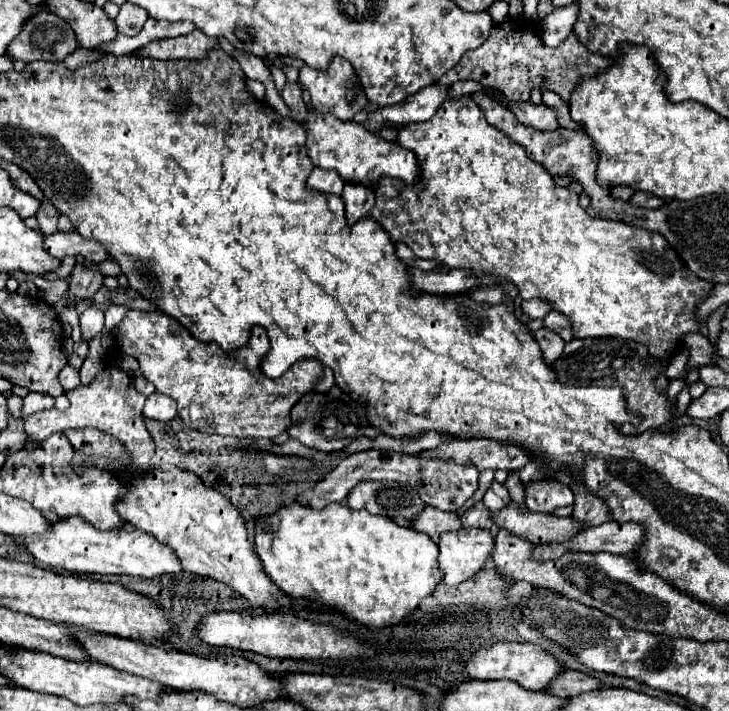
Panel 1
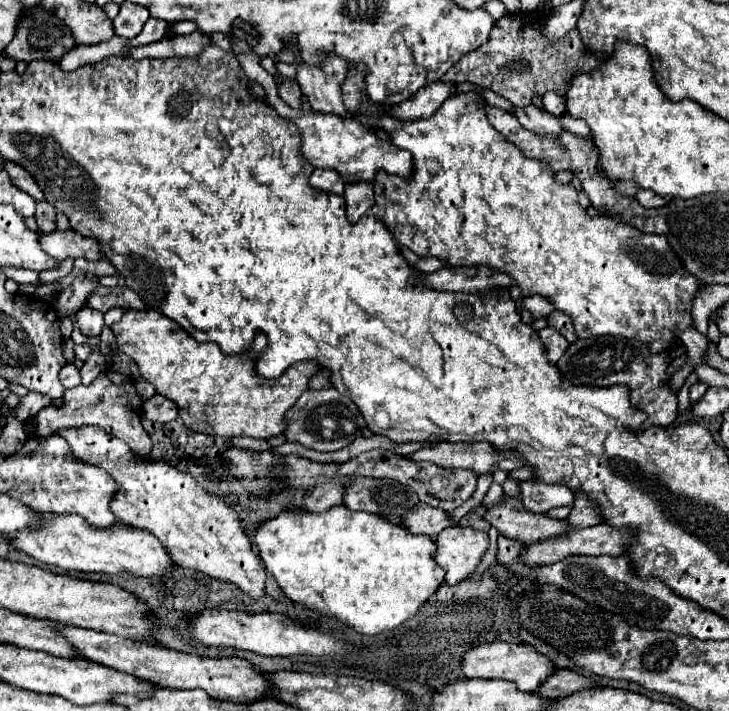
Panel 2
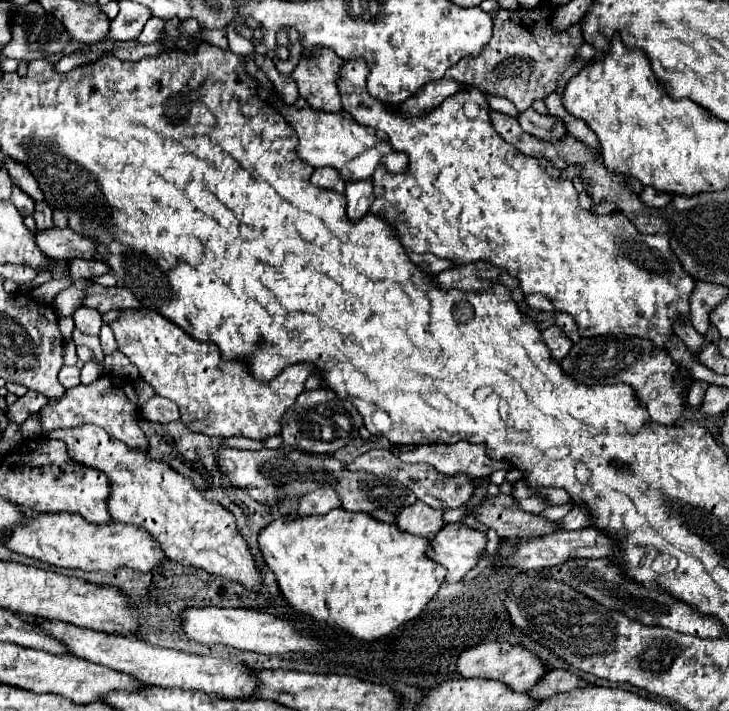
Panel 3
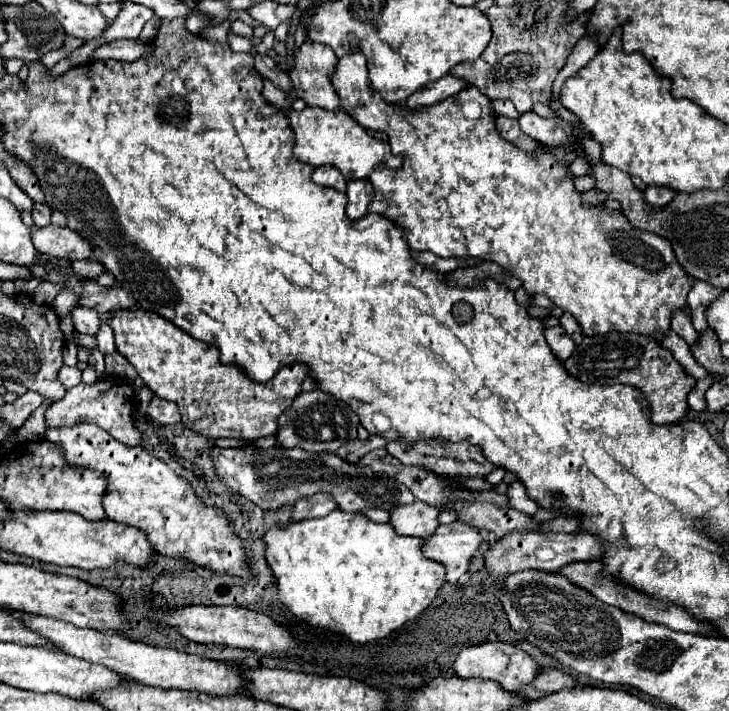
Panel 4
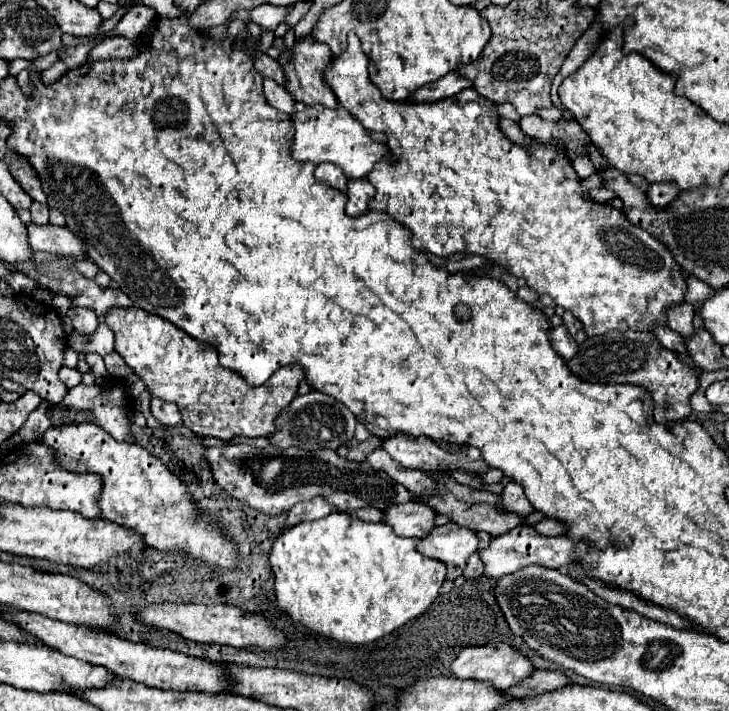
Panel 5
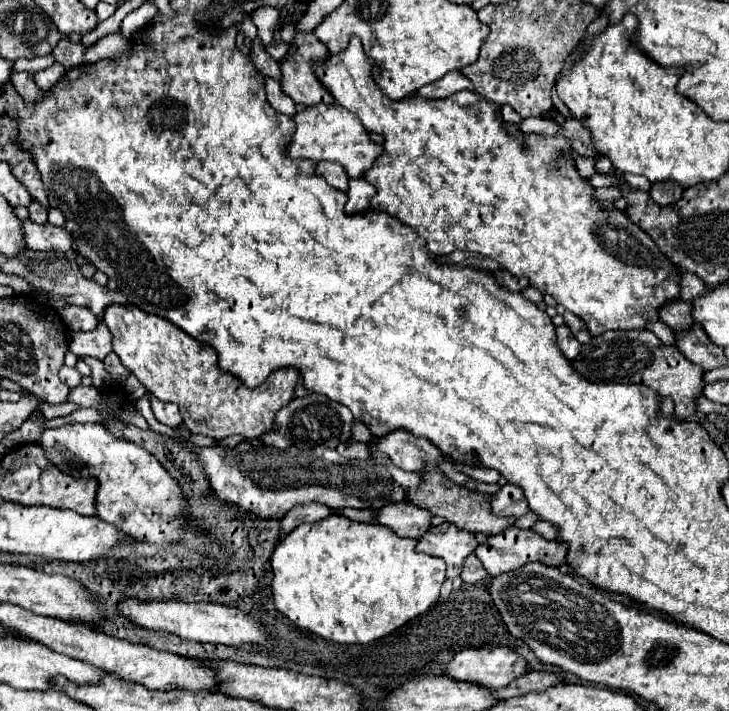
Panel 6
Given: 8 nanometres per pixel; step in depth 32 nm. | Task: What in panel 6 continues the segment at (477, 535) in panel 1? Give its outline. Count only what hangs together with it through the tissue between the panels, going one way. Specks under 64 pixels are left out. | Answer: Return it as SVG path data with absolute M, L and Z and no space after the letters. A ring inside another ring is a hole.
M440 524L430 526L416 544L416 552L424 552L430 556L444 558L446 574L450 580L458 578L468 554L474 552L478 540L472 532L464 532L456 528L456 524Z

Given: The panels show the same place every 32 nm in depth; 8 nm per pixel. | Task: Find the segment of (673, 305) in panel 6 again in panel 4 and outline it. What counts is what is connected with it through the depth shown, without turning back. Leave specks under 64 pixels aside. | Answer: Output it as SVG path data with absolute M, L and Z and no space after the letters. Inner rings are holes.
M684 308L684 310L676 310L670 318L670 328L680 334L688 344L692 344L692 340L696 340L696 330L692 326L692 320L690 320L690 308Z

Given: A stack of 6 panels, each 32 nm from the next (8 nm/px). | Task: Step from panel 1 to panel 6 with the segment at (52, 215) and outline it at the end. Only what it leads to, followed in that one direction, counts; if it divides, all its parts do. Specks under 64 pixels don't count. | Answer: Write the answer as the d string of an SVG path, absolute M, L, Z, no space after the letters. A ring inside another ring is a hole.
M32 200L32 204L28 206L28 212L30 212L30 220L32 222L36 222L36 224L44 224L46 222L46 208L40 202Z

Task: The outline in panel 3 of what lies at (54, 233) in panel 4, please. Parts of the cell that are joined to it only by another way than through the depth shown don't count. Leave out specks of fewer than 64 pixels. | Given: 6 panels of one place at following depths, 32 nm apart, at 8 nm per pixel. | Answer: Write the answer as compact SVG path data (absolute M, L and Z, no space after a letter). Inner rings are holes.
M46 228L36 230L36 246L48 256L56 260L74 260L74 258L86 258L92 260L96 254L96 248L92 248L92 240L72 232L70 228Z

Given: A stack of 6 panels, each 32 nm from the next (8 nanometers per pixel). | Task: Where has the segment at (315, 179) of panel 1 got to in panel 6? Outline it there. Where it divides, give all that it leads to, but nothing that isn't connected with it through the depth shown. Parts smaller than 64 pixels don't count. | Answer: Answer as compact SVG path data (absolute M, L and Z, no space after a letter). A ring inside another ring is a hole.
M318 162L318 168L316 172L332 186L332 188L338 188L342 192L348 190L348 174L344 168L340 168L340 164L336 162Z

